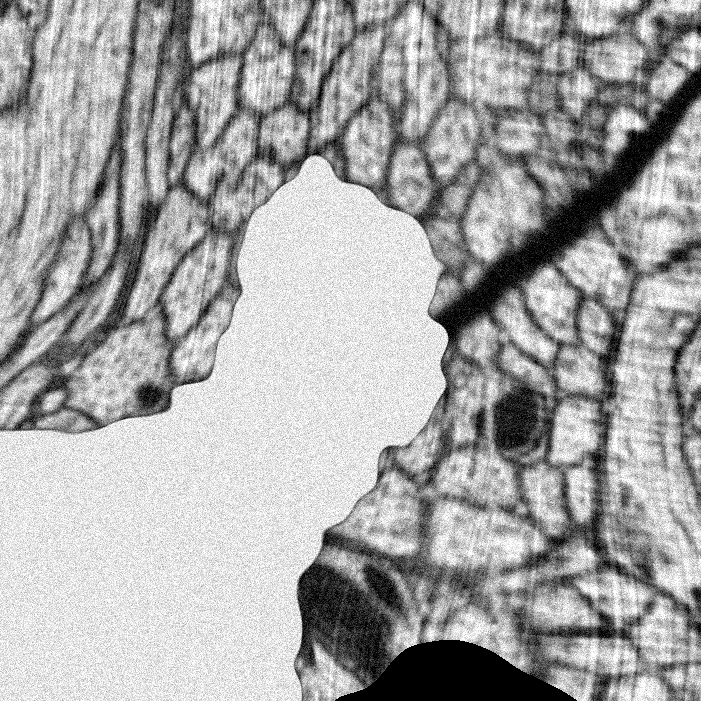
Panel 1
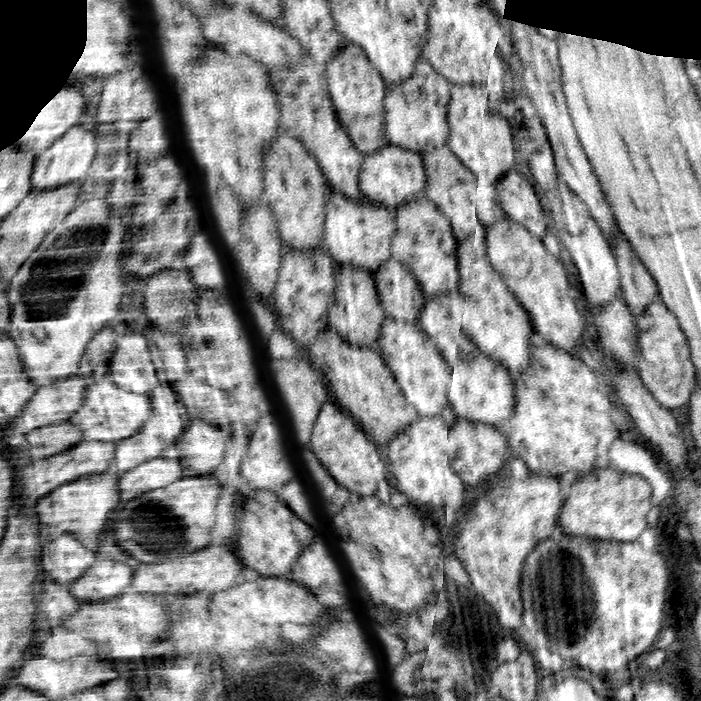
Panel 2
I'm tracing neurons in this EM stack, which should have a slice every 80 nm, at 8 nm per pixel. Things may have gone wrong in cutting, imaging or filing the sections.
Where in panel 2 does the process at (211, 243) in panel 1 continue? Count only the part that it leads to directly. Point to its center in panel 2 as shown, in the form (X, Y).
(484, 308)

